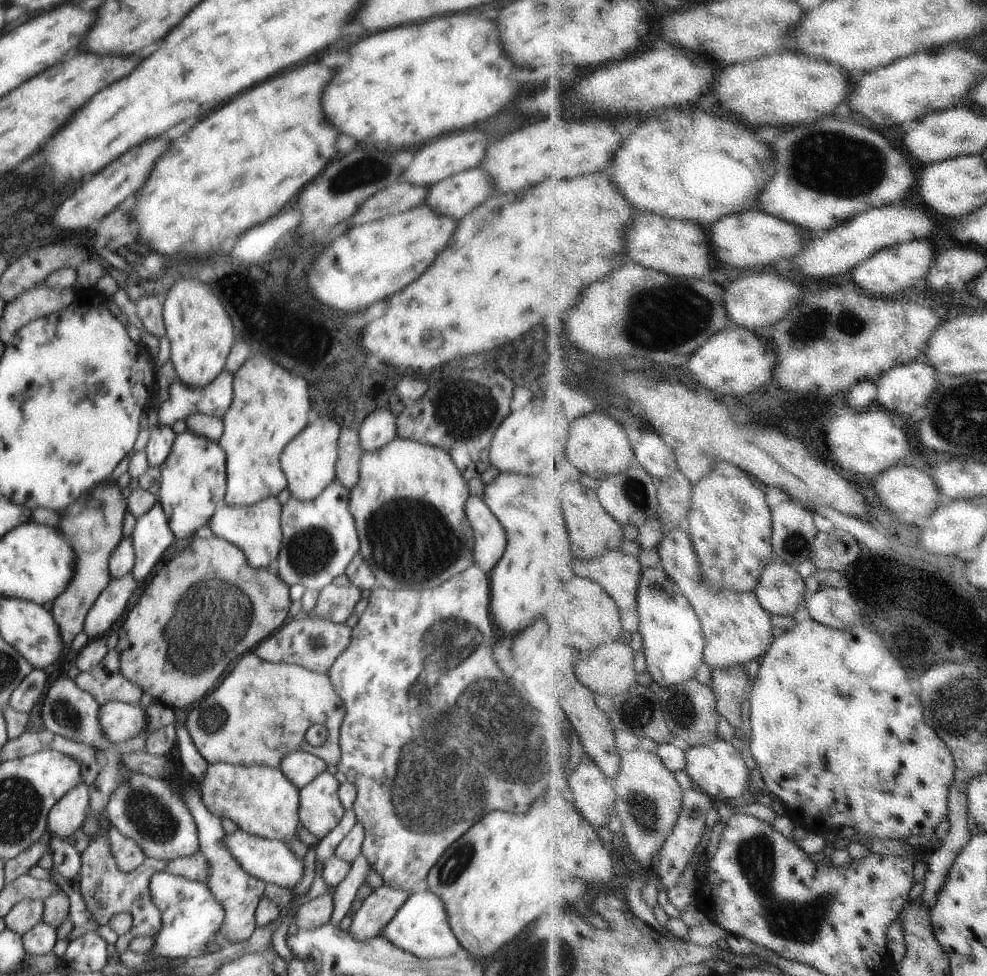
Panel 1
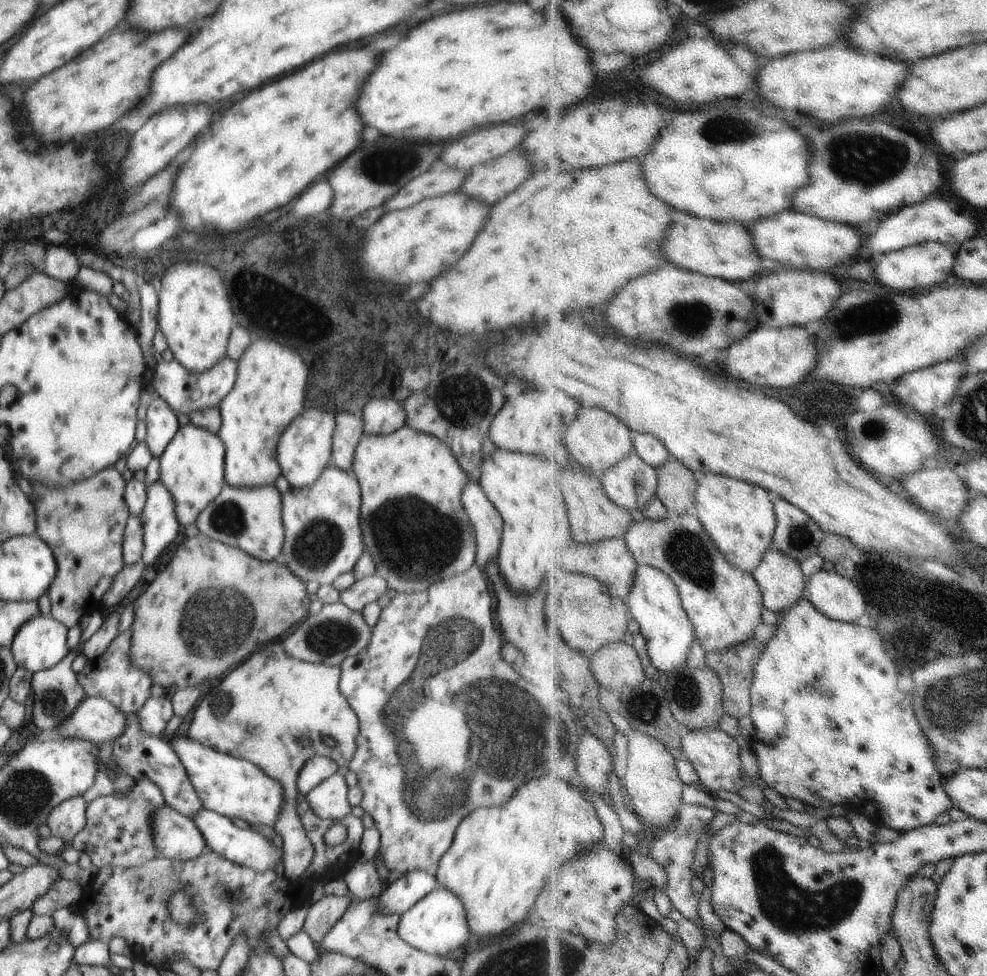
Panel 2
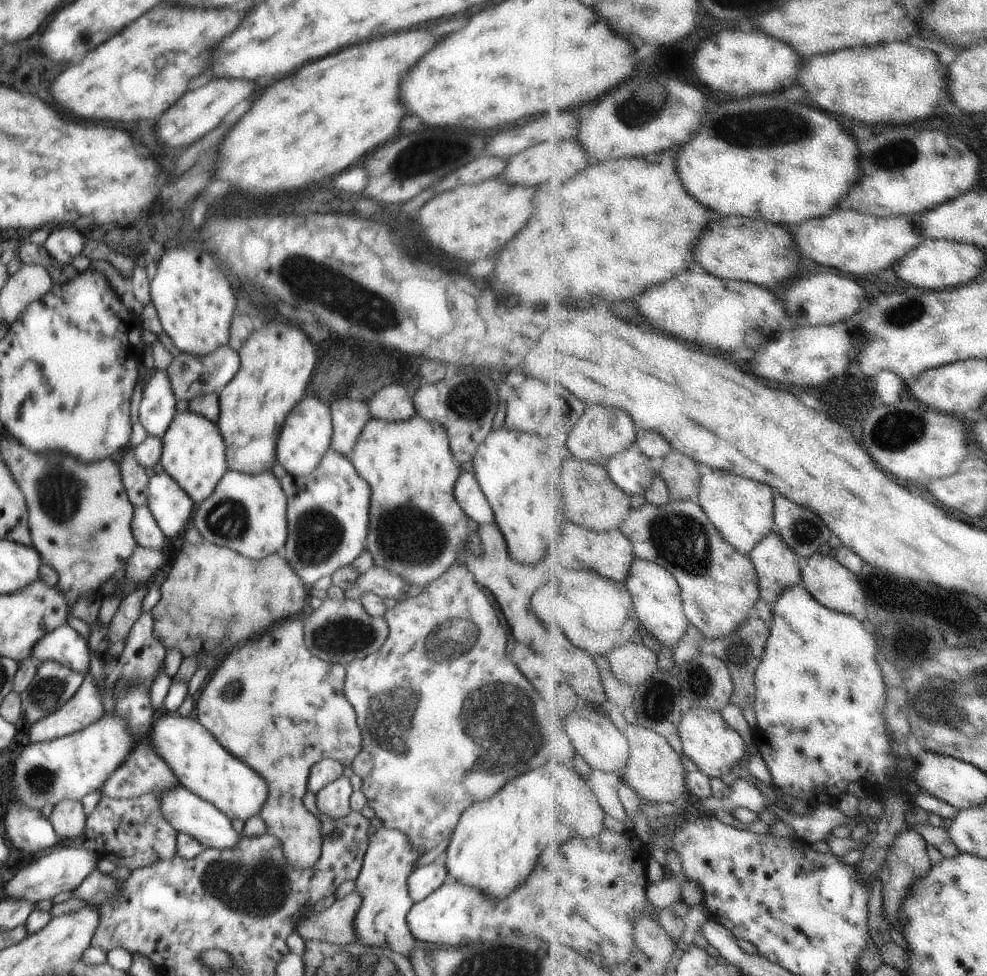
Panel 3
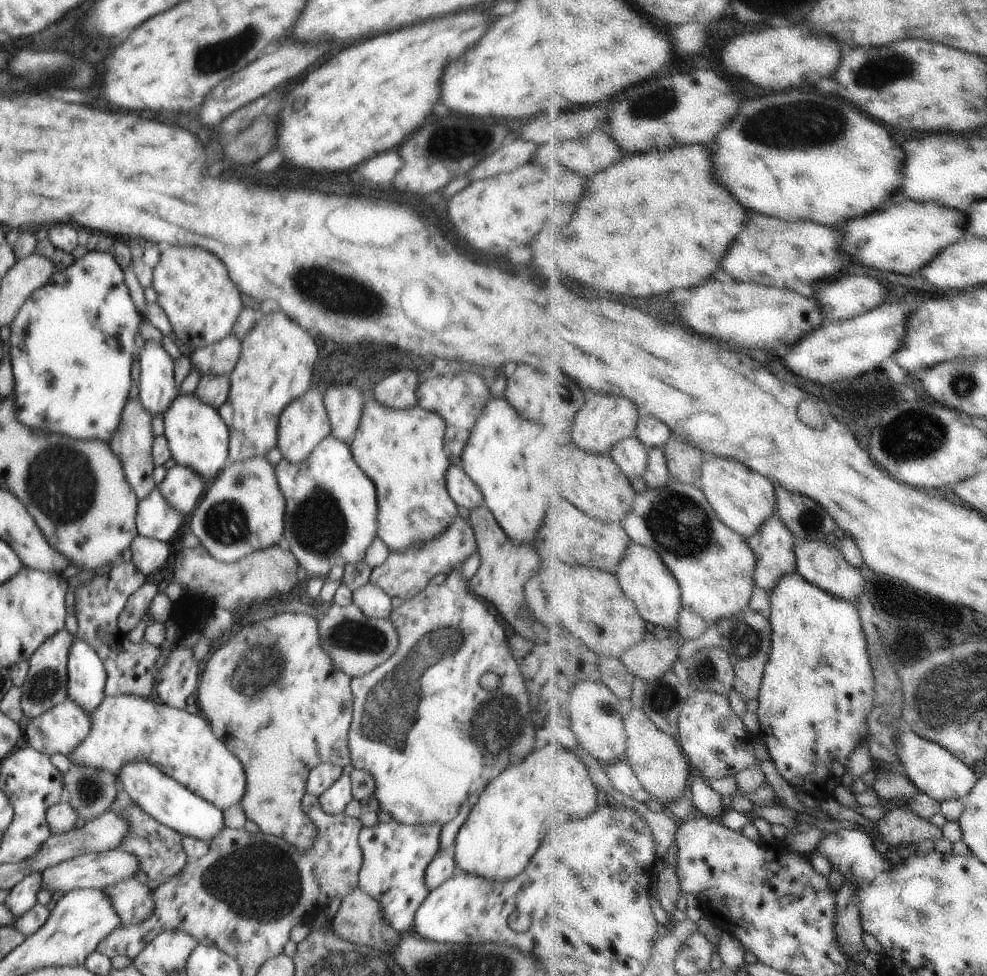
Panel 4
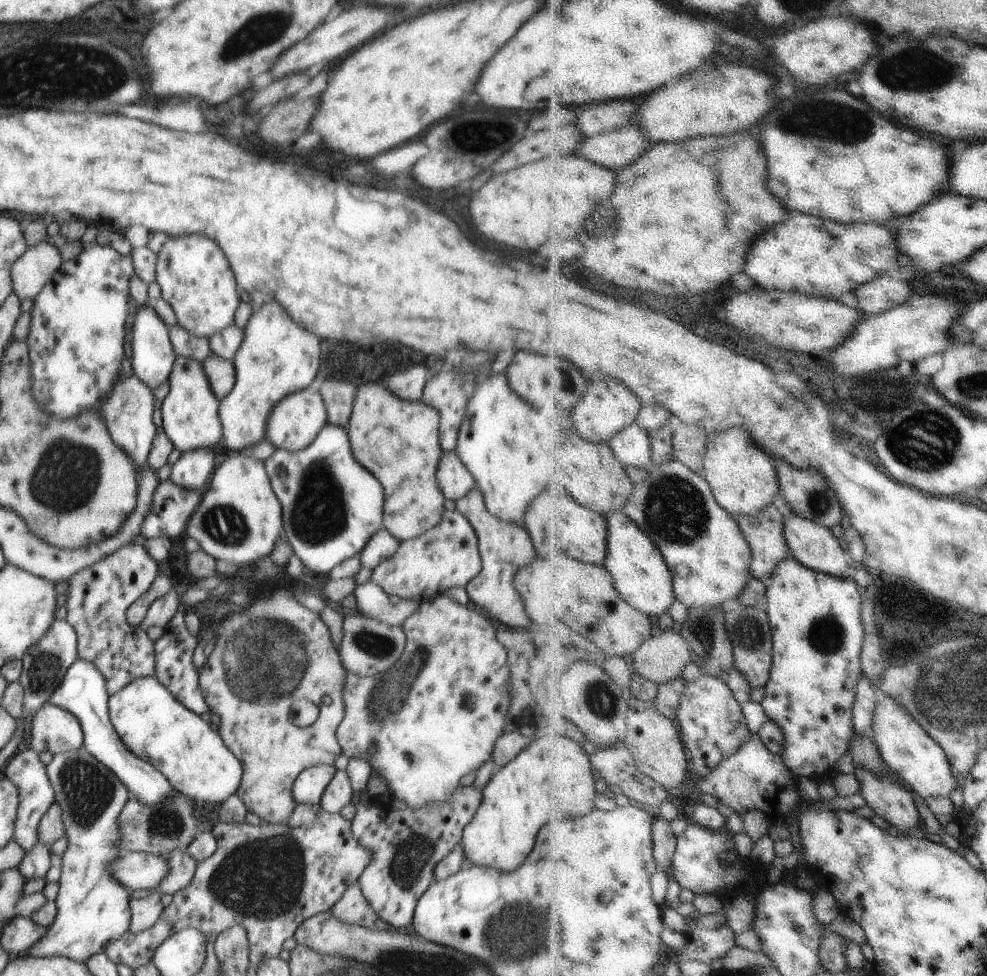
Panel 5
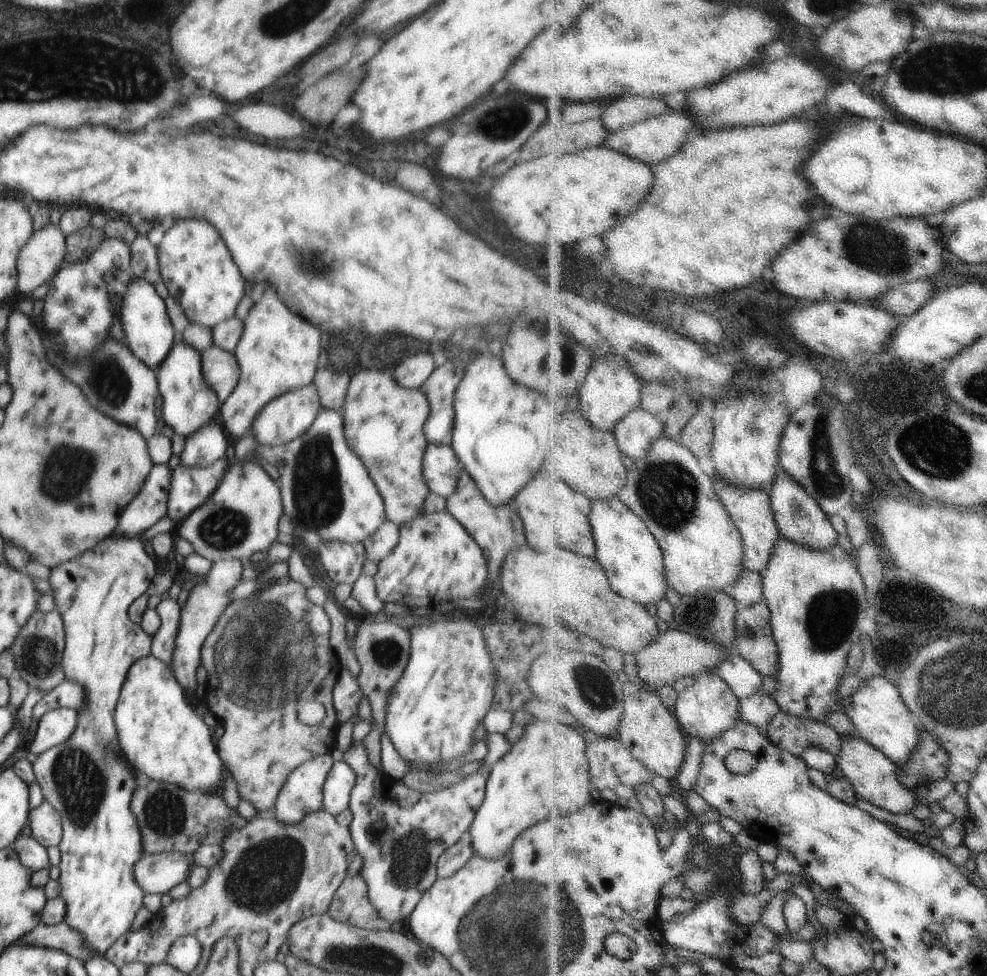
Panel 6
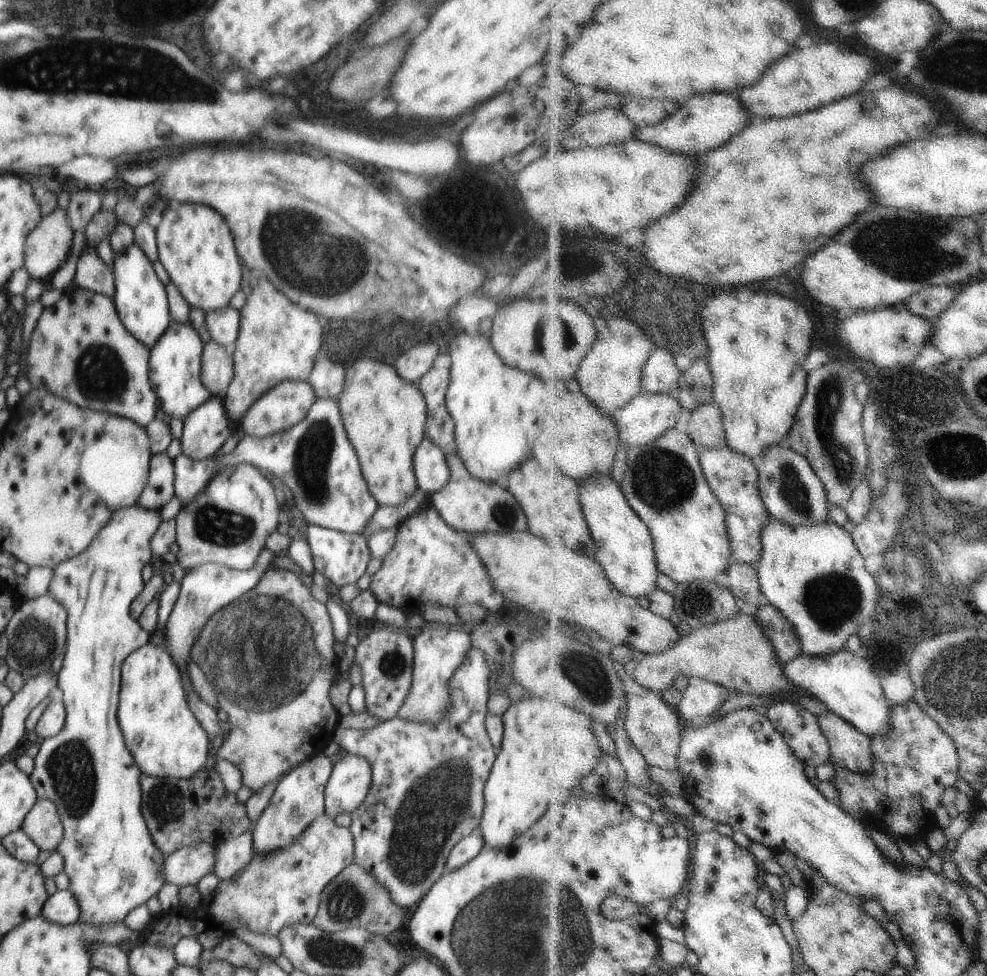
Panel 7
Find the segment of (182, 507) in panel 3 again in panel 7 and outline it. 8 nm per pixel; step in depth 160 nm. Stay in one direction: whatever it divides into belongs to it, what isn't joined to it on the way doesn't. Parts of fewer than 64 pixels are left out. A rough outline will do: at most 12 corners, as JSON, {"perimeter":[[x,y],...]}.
{"perimeter":[[211,395],[183,420],[181,449],[214,457],[230,436],[222,397]]}

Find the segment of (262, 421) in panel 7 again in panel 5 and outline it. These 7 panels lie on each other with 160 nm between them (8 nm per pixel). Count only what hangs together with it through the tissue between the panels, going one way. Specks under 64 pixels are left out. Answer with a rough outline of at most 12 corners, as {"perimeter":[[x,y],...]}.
{"perimeter":[[318,387],[286,396],[268,416],[265,439],[296,453],[326,424]]}

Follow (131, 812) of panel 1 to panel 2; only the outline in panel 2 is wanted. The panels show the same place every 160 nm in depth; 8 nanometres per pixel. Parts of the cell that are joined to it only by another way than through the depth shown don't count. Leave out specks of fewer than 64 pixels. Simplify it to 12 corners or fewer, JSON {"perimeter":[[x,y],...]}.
{"perimeter":[[167,803],[152,816],[157,854],[193,860],[208,850],[194,820]]}

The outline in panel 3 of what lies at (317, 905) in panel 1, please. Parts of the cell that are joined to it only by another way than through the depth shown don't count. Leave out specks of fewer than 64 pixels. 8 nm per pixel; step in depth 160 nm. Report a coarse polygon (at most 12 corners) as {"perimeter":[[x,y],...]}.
{"perimeter":[[350,892],[295,931],[306,941],[354,943],[362,898]]}

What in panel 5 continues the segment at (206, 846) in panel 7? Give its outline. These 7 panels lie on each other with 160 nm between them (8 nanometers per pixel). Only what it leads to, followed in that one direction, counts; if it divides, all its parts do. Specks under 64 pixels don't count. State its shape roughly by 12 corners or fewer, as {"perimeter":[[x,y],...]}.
{"perimeter":[[122,852],[112,876],[130,892],[156,889],[163,855]]}

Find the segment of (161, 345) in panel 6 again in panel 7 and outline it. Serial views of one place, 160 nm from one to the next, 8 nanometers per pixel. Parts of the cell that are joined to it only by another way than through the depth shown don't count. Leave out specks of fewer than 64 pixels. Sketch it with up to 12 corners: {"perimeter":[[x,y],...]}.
{"perimeter":[[132,243],[115,254],[113,303],[148,348],[172,320],[165,286]]}

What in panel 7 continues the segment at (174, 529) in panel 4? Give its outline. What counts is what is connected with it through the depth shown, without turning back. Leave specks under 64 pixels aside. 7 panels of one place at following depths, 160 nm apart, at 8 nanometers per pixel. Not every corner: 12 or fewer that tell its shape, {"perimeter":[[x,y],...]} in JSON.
{"perimeter":[[317,398],[288,430],[230,454],[173,461],[194,500],[228,465],[290,488],[309,525],[366,534],[379,504],[339,402]]}

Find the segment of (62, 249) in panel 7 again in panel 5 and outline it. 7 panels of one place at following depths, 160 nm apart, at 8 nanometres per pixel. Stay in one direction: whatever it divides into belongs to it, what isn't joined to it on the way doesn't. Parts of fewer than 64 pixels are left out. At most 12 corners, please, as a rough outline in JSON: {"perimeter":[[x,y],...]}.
{"perimeter":[[46,239],[11,267],[12,292],[34,299],[60,269]]}

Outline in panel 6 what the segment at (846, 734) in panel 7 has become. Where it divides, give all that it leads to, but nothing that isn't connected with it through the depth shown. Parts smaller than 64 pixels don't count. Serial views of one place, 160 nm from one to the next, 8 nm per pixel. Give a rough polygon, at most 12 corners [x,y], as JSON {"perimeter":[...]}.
{"perimeter":[[860,734],[843,736],[839,768],[860,798],[896,814],[917,794]]}

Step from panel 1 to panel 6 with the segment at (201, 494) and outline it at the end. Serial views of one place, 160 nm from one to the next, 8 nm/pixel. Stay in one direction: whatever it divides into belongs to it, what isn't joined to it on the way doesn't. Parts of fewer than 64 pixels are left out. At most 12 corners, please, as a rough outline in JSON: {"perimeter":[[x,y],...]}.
{"perimeter":[[177,336],[157,366],[165,424],[185,438],[218,412],[201,352]]}

